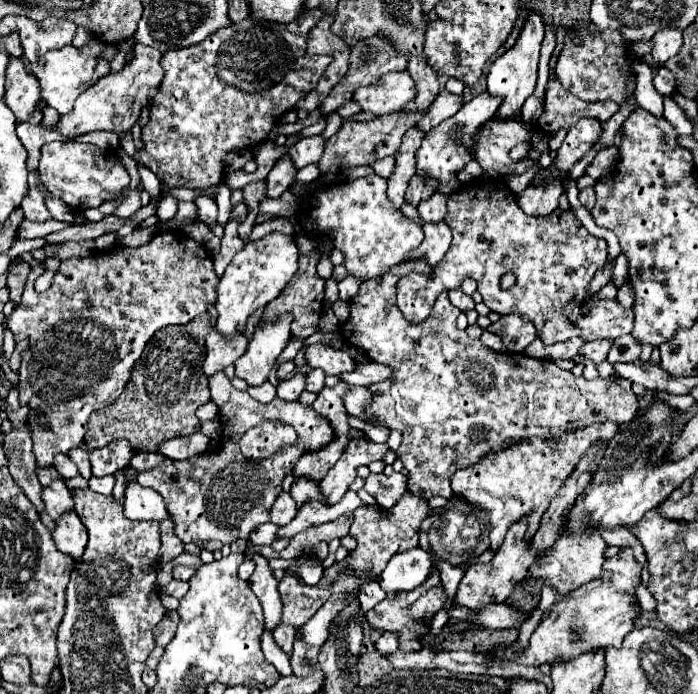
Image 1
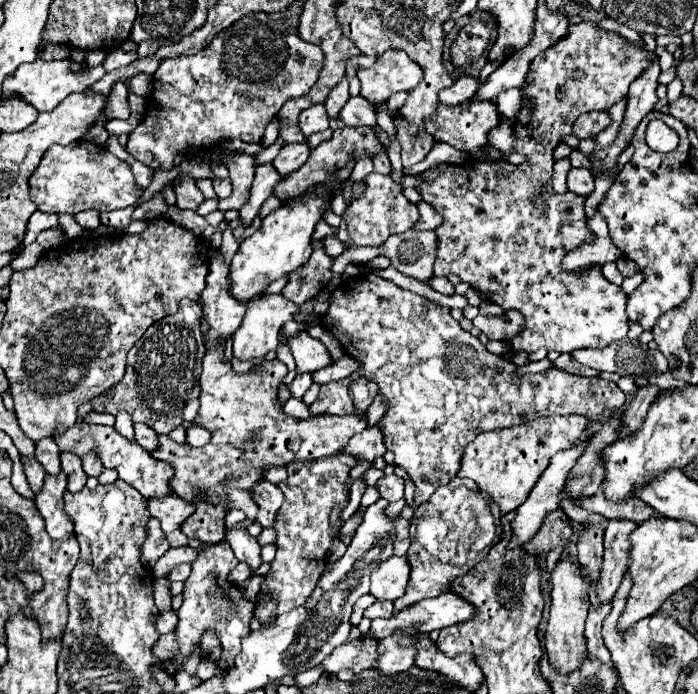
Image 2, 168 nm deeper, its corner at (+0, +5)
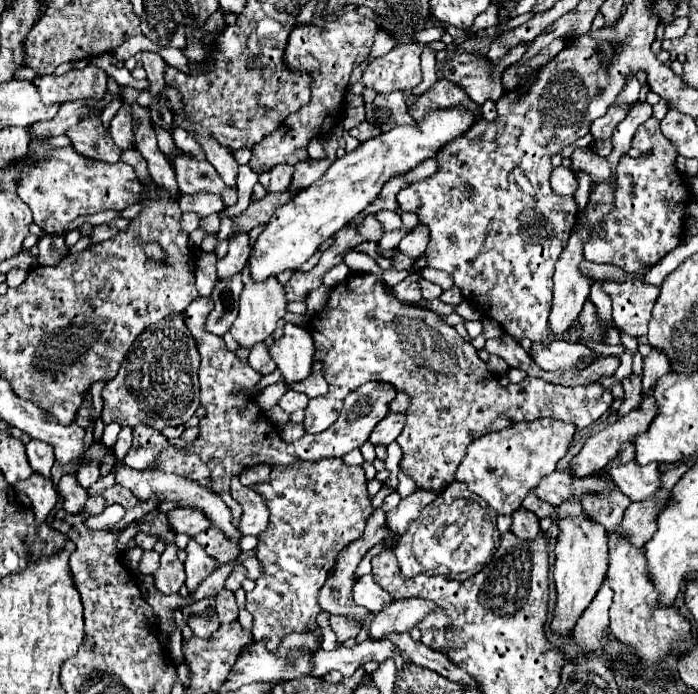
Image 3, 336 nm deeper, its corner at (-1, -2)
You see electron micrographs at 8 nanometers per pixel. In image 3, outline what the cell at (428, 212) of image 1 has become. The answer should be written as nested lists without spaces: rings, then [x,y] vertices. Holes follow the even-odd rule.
[[[418,223],[410,233],[406,233],[406,237],[400,241],[398,249],[404,255],[408,255],[410,259],[416,259],[416,257],[424,255],[426,247],[428,247],[428,241],[430,241],[430,237],[428,237],[426,227],[422,227],[422,223]]]

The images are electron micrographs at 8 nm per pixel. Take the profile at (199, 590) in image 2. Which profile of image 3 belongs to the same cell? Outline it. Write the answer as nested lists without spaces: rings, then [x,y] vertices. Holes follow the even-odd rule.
[[[190,539],[188,547],[186,547],[186,587],[190,593],[196,591],[196,587],[216,569],[214,557],[210,557],[194,539]]]

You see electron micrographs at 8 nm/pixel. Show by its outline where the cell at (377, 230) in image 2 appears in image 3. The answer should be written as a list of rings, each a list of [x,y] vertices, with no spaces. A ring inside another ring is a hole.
[[[380,211],[380,213],[376,213],[376,219],[382,223],[384,233],[402,229],[402,217],[396,211]]]

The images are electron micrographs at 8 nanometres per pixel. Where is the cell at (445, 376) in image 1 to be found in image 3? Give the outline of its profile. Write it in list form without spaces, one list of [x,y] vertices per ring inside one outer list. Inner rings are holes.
[[[350,273],[338,283],[326,307],[310,319],[310,335],[318,345],[316,359],[324,361],[330,391],[310,399],[304,419],[306,433],[328,429],[338,419],[344,397],[356,387],[368,381],[390,381],[396,391],[410,395],[406,427],[396,443],[404,453],[402,473],[412,477],[422,491],[440,493],[448,487],[468,445],[486,433],[540,417],[560,419],[582,429],[610,411],[614,401],[612,393],[598,383],[564,387],[526,377],[518,385],[502,387],[498,375],[486,367],[478,351],[454,327],[430,309],[396,301],[372,273]]]

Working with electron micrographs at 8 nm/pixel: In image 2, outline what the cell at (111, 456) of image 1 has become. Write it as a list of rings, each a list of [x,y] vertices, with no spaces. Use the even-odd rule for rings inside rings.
[[[93,452],[89,454],[89,456],[85,456],[85,460],[83,460],[83,470],[85,470],[85,474],[87,476],[99,476],[101,474],[101,462],[97,460],[97,456],[93,456]]]

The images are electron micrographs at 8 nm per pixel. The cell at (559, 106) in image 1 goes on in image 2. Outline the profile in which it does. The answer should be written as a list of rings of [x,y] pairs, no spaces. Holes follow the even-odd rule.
[[[579,22],[579,24],[571,24],[569,26],[569,36],[565,40],[561,40],[561,44],[555,44],[553,48],[549,48],[549,52],[541,52],[541,56],[537,56],[533,60],[533,64],[529,66],[529,72],[525,76],[525,84],[521,86],[521,96],[523,96],[523,102],[521,102],[521,110],[517,114],[517,120],[513,124],[513,136],[515,136],[515,144],[513,144],[513,152],[517,154],[523,154],[525,156],[525,162],[519,164],[519,166],[513,166],[513,164],[507,164],[507,162],[475,162],[475,160],[467,160],[463,164],[439,164],[435,166],[439,170],[439,176],[433,178],[433,180],[421,180],[415,188],[417,192],[421,194],[421,198],[431,204],[441,216],[443,216],[443,222],[441,226],[435,230],[437,232],[437,260],[435,260],[435,276],[447,276],[449,272],[457,274],[463,282],[467,282],[471,288],[475,288],[483,300],[489,300],[493,304],[499,304],[505,312],[507,310],[517,310],[523,314],[525,318],[525,328],[521,330],[521,334],[513,340],[513,350],[515,352],[537,352],[539,348],[547,348],[547,350],[557,350],[557,352],[573,352],[577,348],[605,348],[609,346],[611,342],[615,340],[623,340],[627,336],[627,330],[629,330],[629,316],[625,312],[625,304],[627,304],[627,294],[607,282],[601,274],[601,268],[597,272],[593,272],[593,276],[585,276],[585,280],[577,280],[577,276],[565,276],[565,272],[561,272],[561,256],[565,256],[565,252],[569,252],[569,248],[577,248],[577,244],[583,244],[585,240],[589,240],[589,230],[585,228],[585,198],[571,194],[563,194],[563,196],[551,196],[551,198],[545,198],[543,196],[543,188],[545,184],[549,184],[551,180],[551,170],[553,170],[553,150],[557,148],[557,144],[563,142],[565,136],[571,134],[571,126],[573,122],[585,114],[585,112],[593,112],[593,110],[609,110],[615,102],[619,102],[621,98],[625,98],[625,92],[629,88],[629,84],[639,78],[655,60],[655,54],[651,54],[647,48],[641,48],[639,44],[633,44],[629,42],[627,38],[623,38],[621,34],[617,32],[609,32],[609,30],[603,30],[597,26],[597,22]]]

